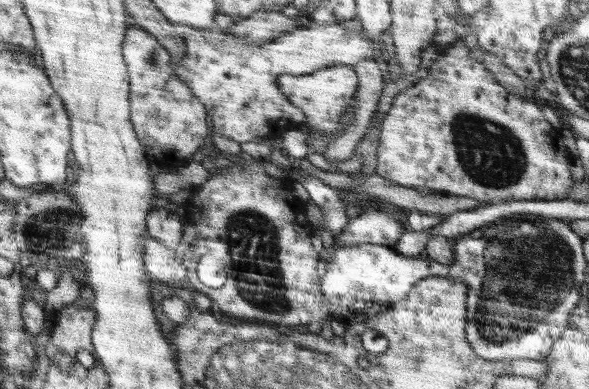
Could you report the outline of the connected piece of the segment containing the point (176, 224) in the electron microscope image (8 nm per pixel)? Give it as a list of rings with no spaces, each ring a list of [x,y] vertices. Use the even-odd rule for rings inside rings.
[[[161,207],[148,216],[147,222],[151,238],[173,251],[179,249],[183,238],[184,222],[177,213]]]

